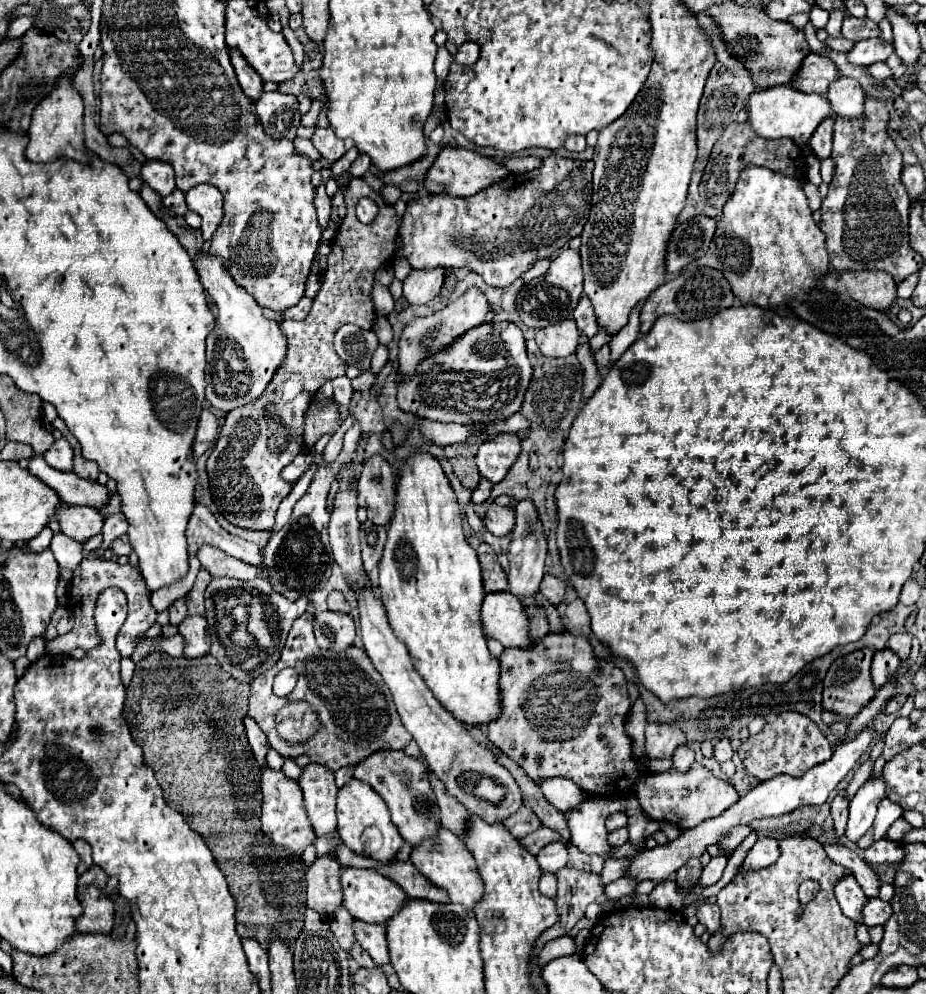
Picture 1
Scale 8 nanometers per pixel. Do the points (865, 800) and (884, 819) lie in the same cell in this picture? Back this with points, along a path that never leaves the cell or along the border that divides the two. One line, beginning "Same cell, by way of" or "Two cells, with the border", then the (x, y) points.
Two cells, with the border (855, 843), (873, 827), (878, 812), (878, 805), (886, 797)

